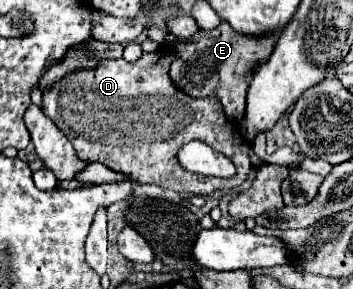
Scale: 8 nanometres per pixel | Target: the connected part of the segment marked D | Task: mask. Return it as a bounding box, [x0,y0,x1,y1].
[42,48,252,196]

